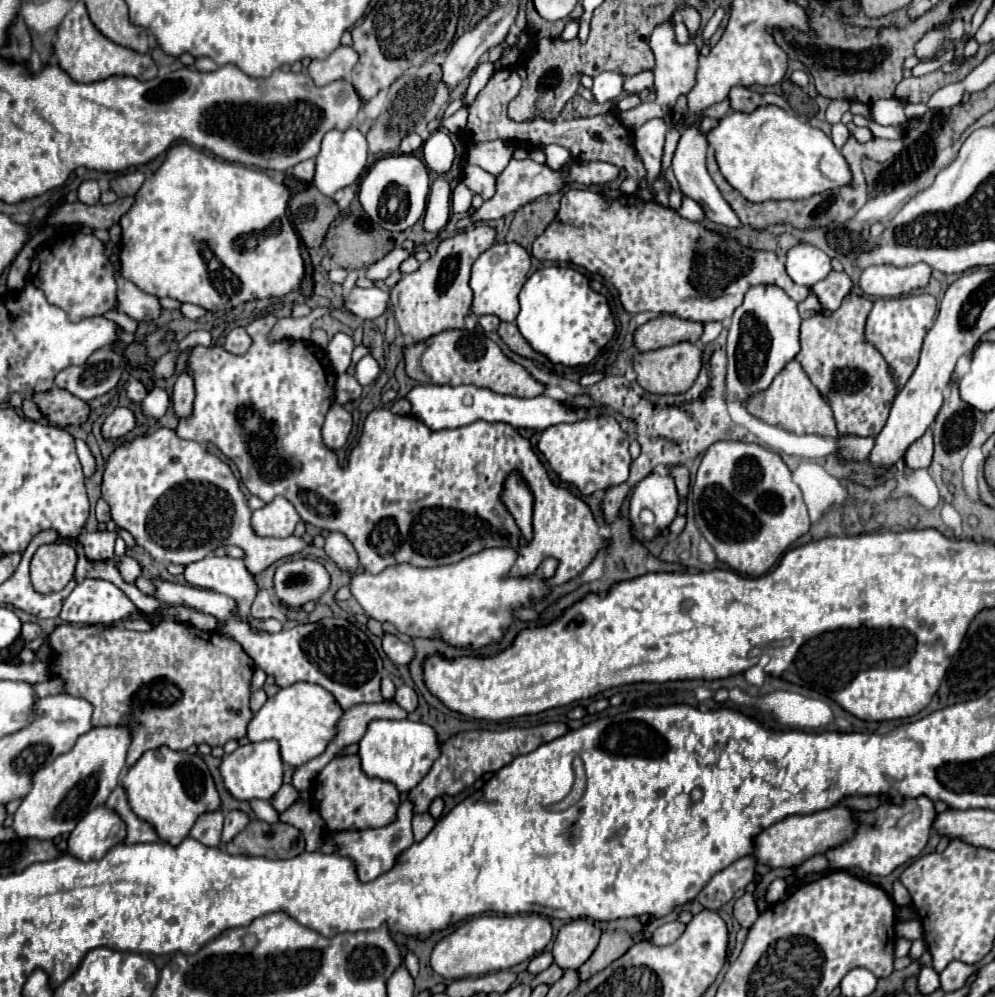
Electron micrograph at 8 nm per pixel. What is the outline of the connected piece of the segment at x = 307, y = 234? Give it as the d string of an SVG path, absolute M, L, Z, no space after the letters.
M315 187L297 193L289 203L291 219L307 247L319 249L329 231L329 225L337 217L337 205L331 197L325 197Z

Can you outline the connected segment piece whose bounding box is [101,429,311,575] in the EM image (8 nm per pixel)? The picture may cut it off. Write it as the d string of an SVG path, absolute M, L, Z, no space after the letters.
M157 429L147 437L139 437L131 443L123 443L121 447L117 447L107 461L101 493L111 507L113 521L119 527L127 529L135 537L137 545L145 547L155 561L189 565L193 561L201 561L203 557L211 555L217 547L237 545L245 551L247 569L259 575L275 561L297 555L311 545L309 541L297 535L289 535L287 539L257 537L251 529L251 511L245 503L247 499L243 497L229 465L211 455L205 447L201 447L201 443L181 439L173 429Z

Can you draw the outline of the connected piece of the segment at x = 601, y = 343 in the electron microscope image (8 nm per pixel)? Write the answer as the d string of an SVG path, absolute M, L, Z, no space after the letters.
M543 267L535 271L523 285L519 293L519 303L521 303L521 311L517 315L517 327L521 335L529 341L529 345L535 351L543 353L553 363L561 363L569 367L587 365L597 357L597 353L607 345L607 341L615 333L615 323L607 299L595 293L589 287L589 279L571 267Z

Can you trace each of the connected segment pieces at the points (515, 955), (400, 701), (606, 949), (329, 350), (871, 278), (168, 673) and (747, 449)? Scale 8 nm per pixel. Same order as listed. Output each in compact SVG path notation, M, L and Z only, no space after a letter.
M479 915L435 943L431 951L431 969L449 981L483 977L491 971L503 971L531 959L541 953L551 939L553 925L545 915Z
M401 685L399 689L397 689L397 693L395 693L395 703L397 705L401 705L407 713L413 713L415 709L417 709L417 695L415 695L415 691L411 689L411 687L407 687L407 685Z
M603 931L601 941L593 955L577 969L579 979L587 981L593 975L601 973L605 967L609 967L615 959L619 959L629 947L633 945L633 939L629 933L619 933L619 931Z
M337 333L329 345L325 348L325 353L330 361L331 367L336 373L344 373L352 363L352 353L355 348L353 339L345 333Z
M917 263L909 269L893 269L889 265L873 265L859 277L859 291L869 297L899 297L929 285L931 267Z
M161 621L145 633L119 627L63 623L49 635L49 645L53 649L53 661L49 665L51 675L63 679L63 691L67 695L81 697L93 705L93 727L125 725L131 729L127 769L133 767L145 751L163 745L173 751L185 751L201 743L223 747L229 739L245 737L247 723L253 717L249 697L257 665L235 639L223 637L217 631L199 631L179 621Z
M717 441L705 451L693 485L693 507L695 525L715 549L719 561L727 563L739 575L747 577L759 577L767 573L789 549L789 545L795 543L801 535L805 535L811 527L801 489L793 481L791 469L785 465L779 453L755 443Z

